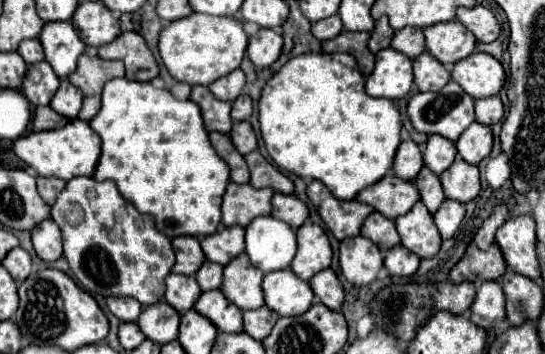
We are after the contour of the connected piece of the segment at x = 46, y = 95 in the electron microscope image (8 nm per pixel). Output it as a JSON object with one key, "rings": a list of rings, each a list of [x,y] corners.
{"rings":[[[40,62],[28,68],[28,74],[24,76],[24,82],[22,82],[22,92],[32,104],[46,106],[50,104],[58,86],[60,86],[60,80],[54,74],[54,70],[50,68],[50,64]]]}

